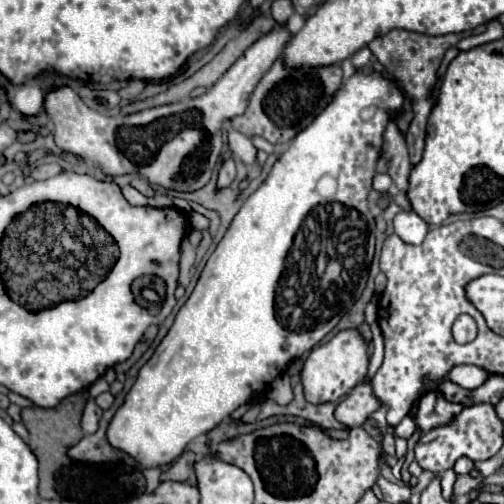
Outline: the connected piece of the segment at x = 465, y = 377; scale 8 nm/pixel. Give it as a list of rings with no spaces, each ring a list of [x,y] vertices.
[[[454,366],[446,374],[446,378],[450,378],[452,382],[456,382],[458,386],[462,386],[466,390],[474,390],[488,378],[488,372],[484,372],[478,366]]]

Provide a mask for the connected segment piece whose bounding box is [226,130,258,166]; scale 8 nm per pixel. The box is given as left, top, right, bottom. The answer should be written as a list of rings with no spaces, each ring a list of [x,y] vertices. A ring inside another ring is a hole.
[[[226,130],[226,132],[228,132],[228,146],[234,152],[234,156],[238,156],[248,166],[254,164],[258,150],[250,142],[250,138],[244,136],[244,134],[240,134],[240,132],[236,132],[236,130]]]

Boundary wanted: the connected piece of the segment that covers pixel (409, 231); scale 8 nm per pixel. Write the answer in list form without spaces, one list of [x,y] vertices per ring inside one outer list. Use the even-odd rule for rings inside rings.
[[[400,210],[394,218],[394,232],[408,244],[420,244],[428,232],[428,224],[414,210]]]

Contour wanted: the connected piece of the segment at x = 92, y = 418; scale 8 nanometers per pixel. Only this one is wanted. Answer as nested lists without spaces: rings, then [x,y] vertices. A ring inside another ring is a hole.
[[[88,398],[84,414],[82,414],[82,430],[86,434],[94,434],[98,430],[98,420],[102,416],[102,408],[94,402],[94,398]]]

